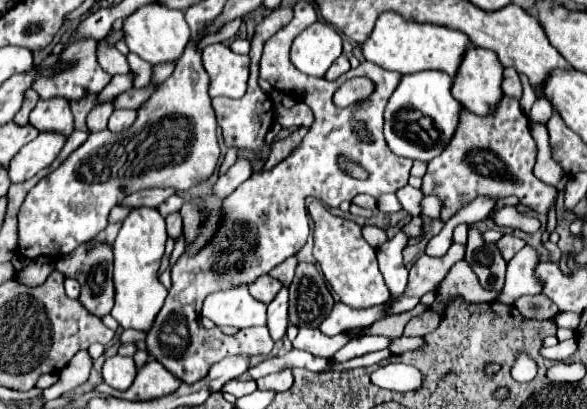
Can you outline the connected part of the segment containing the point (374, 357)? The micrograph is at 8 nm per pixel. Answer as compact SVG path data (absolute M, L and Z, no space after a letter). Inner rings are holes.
M379 350L379 352L369 352L369 354L365 354L365 356L359 356L359 358L353 358L353 360L349 360L349 362L343 362L343 364L337 364L335 366L335 370L347 370L347 368L361 368L361 366L375 366L375 364L379 364L381 360L385 360L385 358L389 358L391 356L391 352L389 350Z

